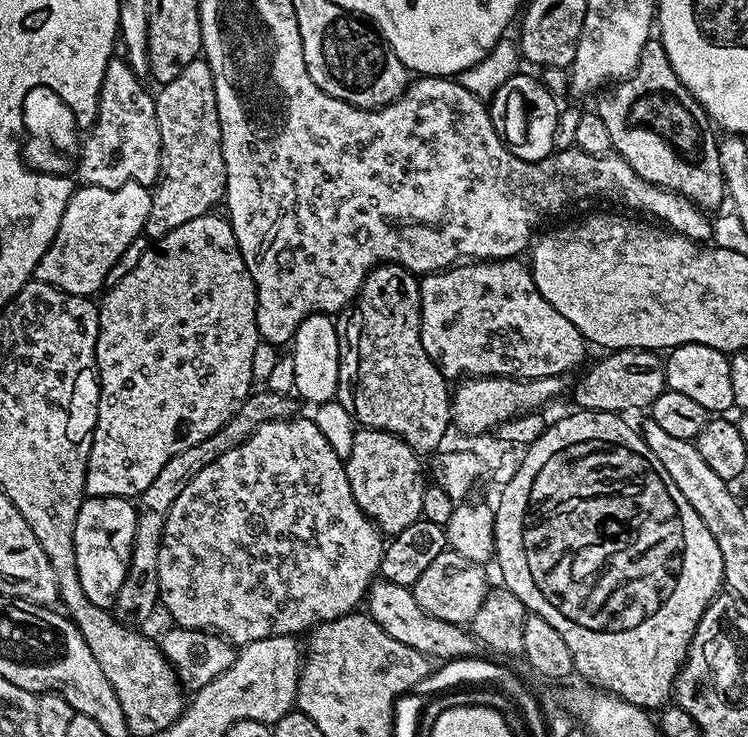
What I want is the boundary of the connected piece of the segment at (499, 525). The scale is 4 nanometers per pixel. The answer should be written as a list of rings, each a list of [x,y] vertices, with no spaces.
[[[572,410],[569,416],[564,416],[561,420],[552,420],[548,428],[542,434],[542,438],[538,438],[533,444],[527,445],[523,449],[524,457],[519,457],[519,464],[513,477],[503,485],[504,493],[500,496],[500,501],[494,504],[495,520],[493,522],[493,542],[495,544],[494,564],[500,567],[500,576],[503,587],[506,587],[514,593],[514,595],[524,603],[531,615],[538,618],[546,618],[546,622],[550,622],[550,626],[554,626],[554,630],[558,630],[558,634],[562,634],[562,639],[566,641],[566,646],[570,649],[570,658],[575,675],[578,677],[585,676],[589,685],[595,686],[597,689],[605,692],[611,692],[612,695],[622,698],[626,702],[630,702],[634,706],[645,710],[660,710],[665,707],[673,699],[674,685],[676,683],[676,675],[680,669],[684,667],[684,660],[688,657],[688,647],[696,633],[698,622],[702,618],[702,614],[706,610],[706,606],[710,606],[710,602],[716,596],[720,595],[725,587],[724,571],[722,570],[722,550],[718,550],[718,542],[714,542],[714,534],[710,534],[710,530],[706,530],[706,522],[702,522],[702,518],[698,518],[698,514],[694,510],[694,506],[690,506],[690,502],[686,502],[682,490],[678,490],[678,486],[674,486],[674,481],[670,479],[670,474],[666,474],[666,469],[662,467],[662,462],[658,462],[658,458],[652,451],[650,446],[646,446],[643,435],[639,431],[636,432],[627,424],[623,415],[614,412],[590,412],[587,410]]]

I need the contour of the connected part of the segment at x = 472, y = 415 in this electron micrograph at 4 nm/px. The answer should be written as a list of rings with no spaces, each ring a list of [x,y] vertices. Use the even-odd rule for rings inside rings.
[[[573,371],[561,376],[547,376],[532,380],[518,380],[507,376],[478,376],[468,378],[459,385],[460,389],[451,393],[452,424],[460,427],[468,436],[480,436],[483,432],[499,429],[513,416],[523,416],[528,412],[543,409],[550,400],[561,393],[569,395],[575,387],[576,376]]]

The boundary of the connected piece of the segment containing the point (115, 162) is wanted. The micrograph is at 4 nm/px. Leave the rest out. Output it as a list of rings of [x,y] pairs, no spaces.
[[[113,58],[106,66],[92,132],[82,140],[78,168],[85,185],[117,188],[123,184],[141,184],[151,189],[160,176],[160,131],[153,93],[144,89],[145,81],[134,74],[127,59]]]

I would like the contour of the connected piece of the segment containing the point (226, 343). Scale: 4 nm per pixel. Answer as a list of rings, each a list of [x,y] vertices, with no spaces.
[[[216,215],[190,218],[186,226],[178,226],[178,230],[170,230],[170,234],[155,241],[142,254],[138,266],[134,266],[134,270],[130,270],[126,278],[111,285],[103,293],[104,301],[102,299],[99,301],[100,333],[96,343],[96,372],[100,375],[100,401],[98,418],[92,431],[92,449],[84,483],[84,490],[88,496],[139,498],[146,490],[146,486],[150,486],[150,482],[158,478],[162,466],[166,466],[166,462],[174,458],[174,454],[181,454],[182,450],[197,446],[198,442],[203,442],[214,435],[220,427],[234,417],[235,412],[254,392],[251,367],[254,350],[258,350],[258,346],[262,343],[256,321],[256,287],[254,278],[250,278],[250,270],[246,270],[246,262],[238,250],[238,238],[234,238],[231,223],[223,215],[222,217]]]

